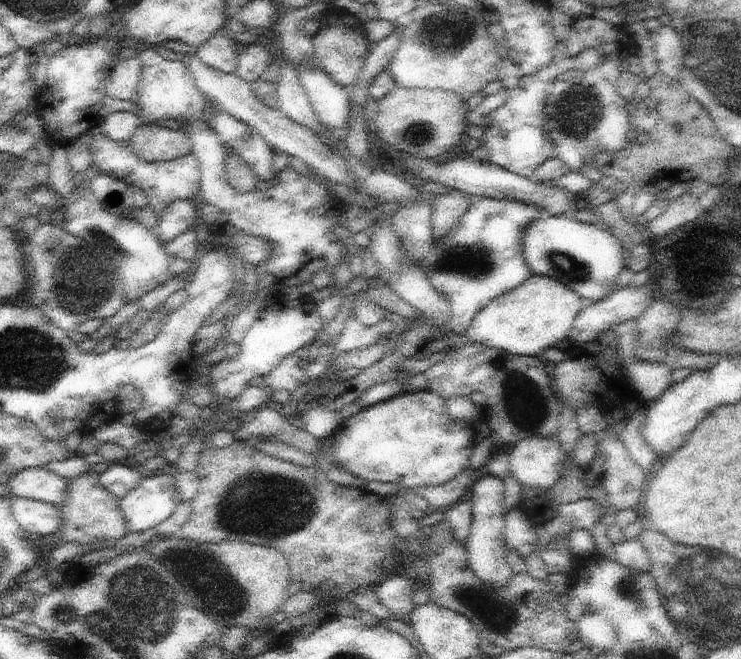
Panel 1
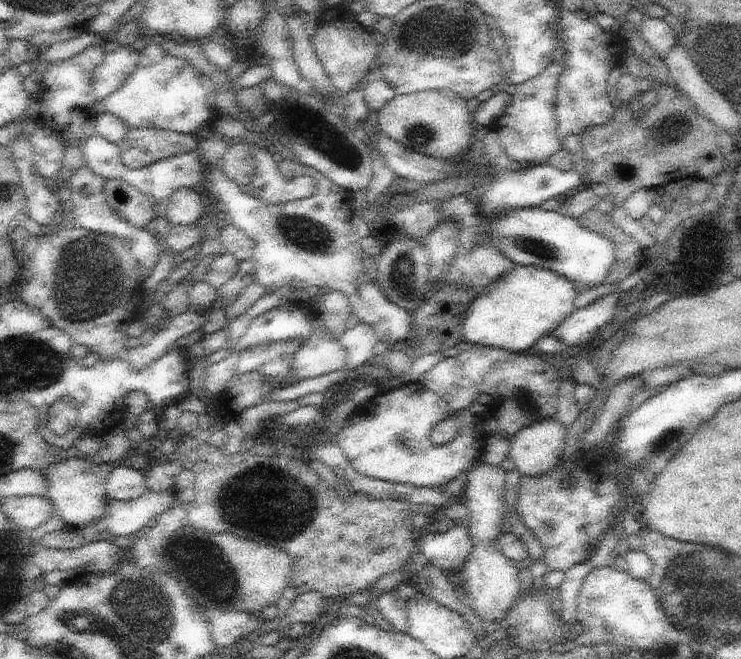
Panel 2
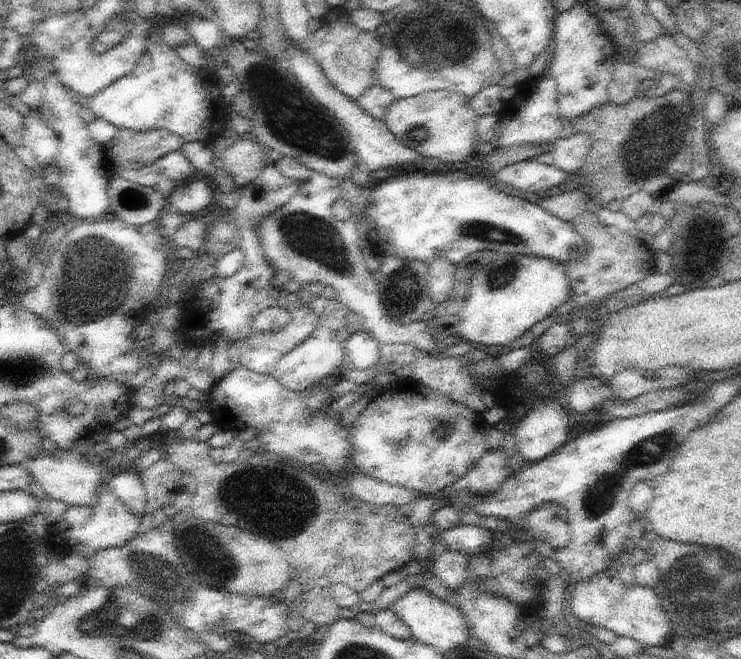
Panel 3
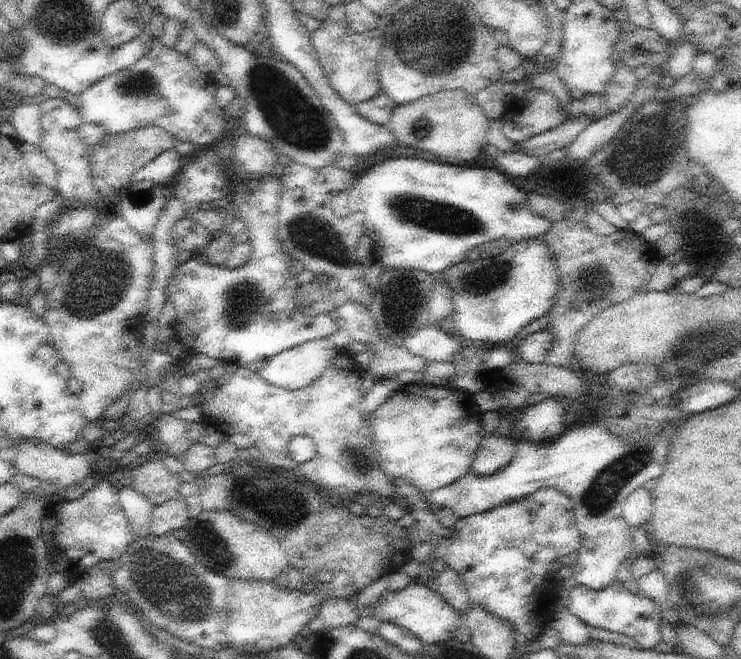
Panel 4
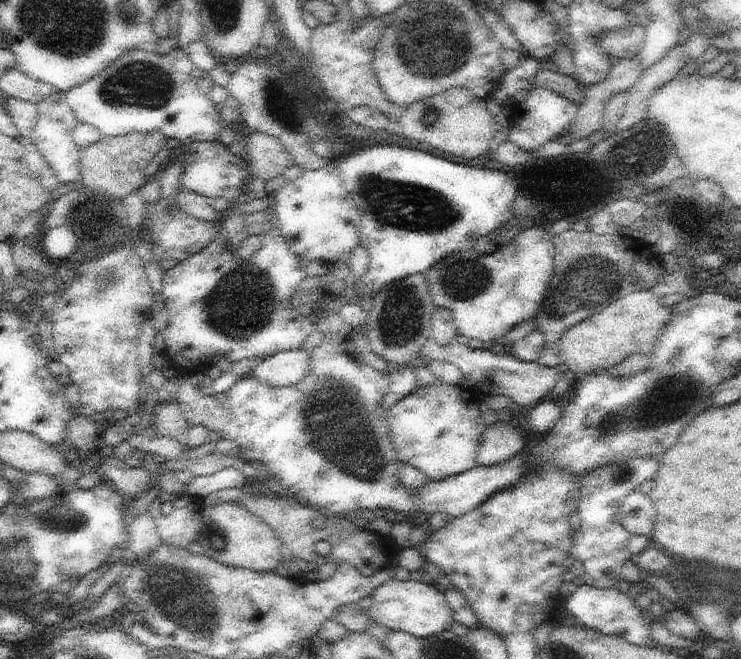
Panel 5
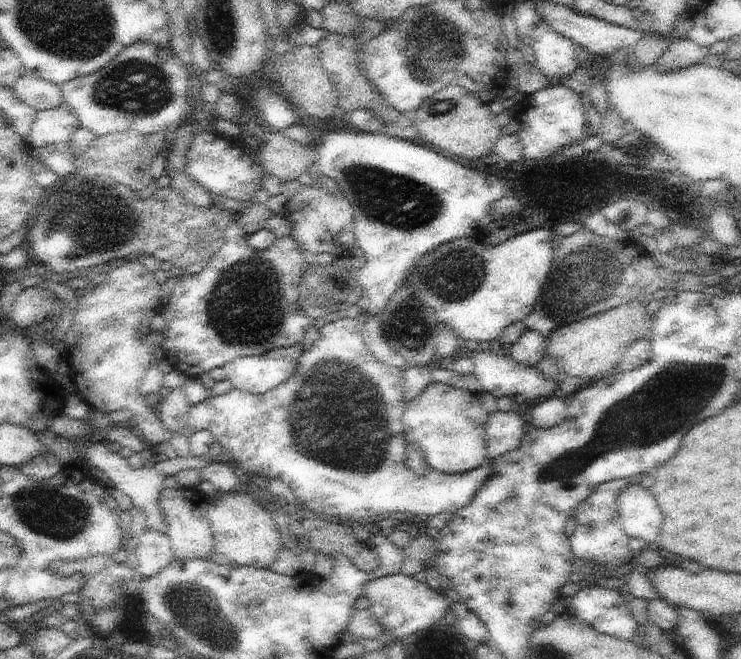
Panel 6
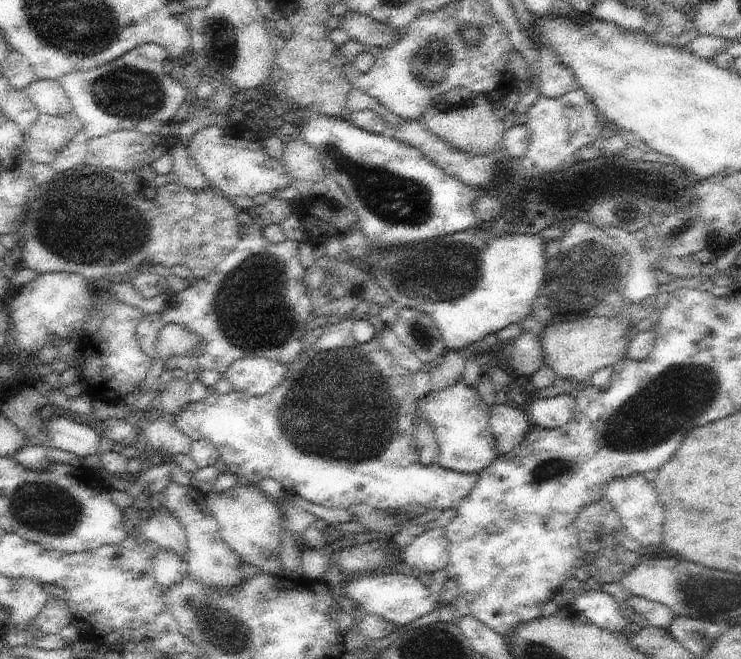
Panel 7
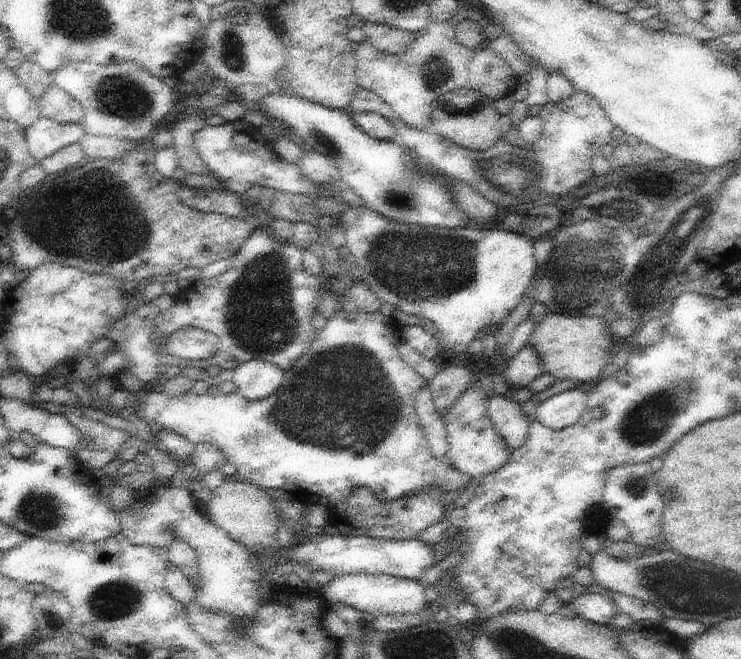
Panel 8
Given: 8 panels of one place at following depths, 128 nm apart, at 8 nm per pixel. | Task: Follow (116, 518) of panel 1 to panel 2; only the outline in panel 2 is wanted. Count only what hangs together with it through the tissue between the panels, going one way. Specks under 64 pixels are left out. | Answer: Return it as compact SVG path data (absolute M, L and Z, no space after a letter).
M70 454L68 458L60 459L42 471L49 482L48 497L62 516L66 530L81 530L86 523L96 523L106 514L110 498L107 478L115 469L114 466L114 463L97 464Z

